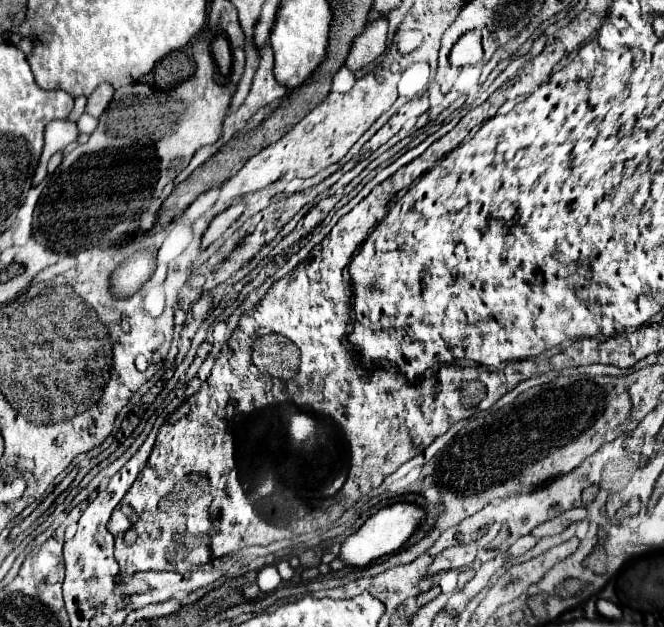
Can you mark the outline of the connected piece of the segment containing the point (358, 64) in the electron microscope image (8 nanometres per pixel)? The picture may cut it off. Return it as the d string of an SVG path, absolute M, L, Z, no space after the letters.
M379 17L373 23L369 23L361 35L357 35L345 65L351 71L359 71L371 61L375 61L379 55L383 55L385 47L387 47L387 19Z

